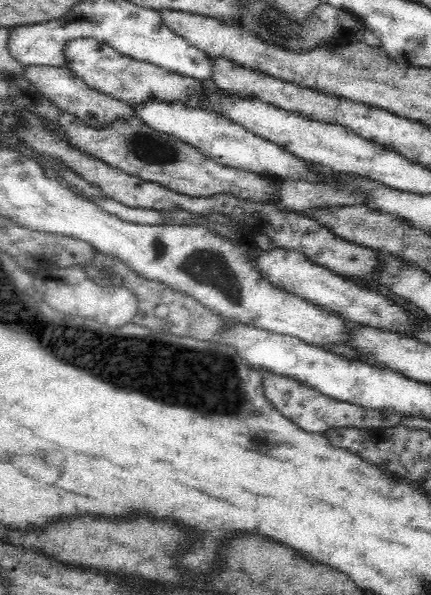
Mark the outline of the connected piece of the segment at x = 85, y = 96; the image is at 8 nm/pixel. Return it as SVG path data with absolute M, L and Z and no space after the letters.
M21 65L23 66L23 77L31 82L37 91L48 100L51 100L59 109L78 117L91 127L101 128L114 120L134 119L134 110L127 102L116 100L114 97L105 96L89 87L83 79L75 75L69 68L51 67L47 65Z

